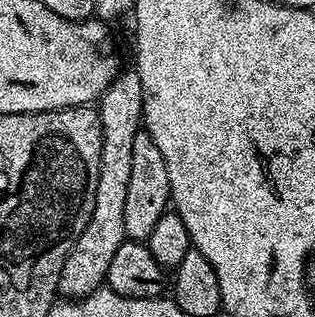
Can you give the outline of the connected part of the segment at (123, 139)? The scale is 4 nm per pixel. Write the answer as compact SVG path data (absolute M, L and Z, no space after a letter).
M121 71L110 83L110 87L98 98L98 112L100 126L102 127L102 155L100 166L94 170L94 211L74 247L69 251L68 257L62 267L60 276L59 296L64 299L79 299L90 295L95 289L105 284L110 267L110 259L114 259L114 251L122 247L126 240L124 236L124 220L126 219L126 191L130 187L130 151L134 151L134 135L142 131L142 118L144 115L144 100L142 99L142 83L135 71Z

